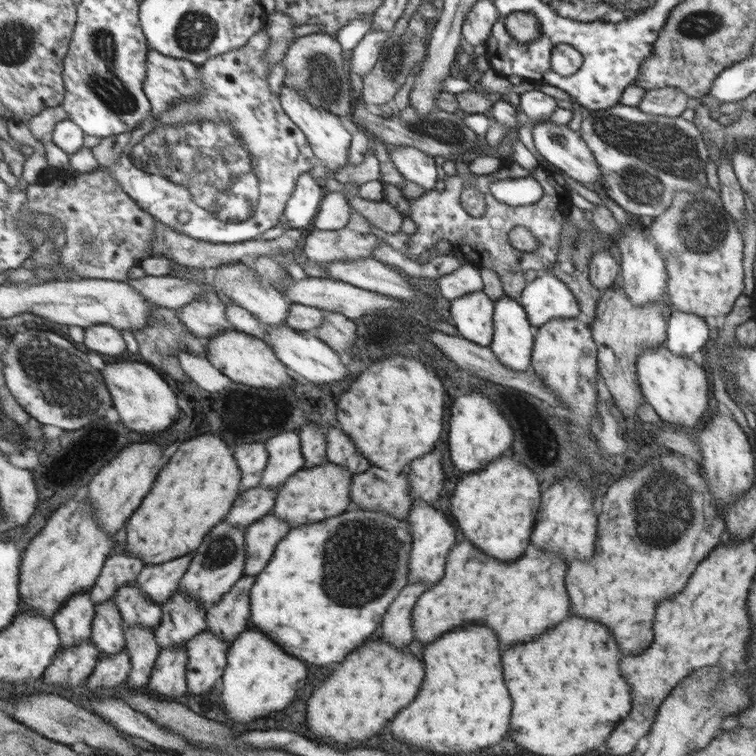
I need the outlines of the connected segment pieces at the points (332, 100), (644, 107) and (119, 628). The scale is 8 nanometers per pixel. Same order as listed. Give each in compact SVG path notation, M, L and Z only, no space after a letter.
M312 33L295 39L283 58L286 76L282 86L302 92L313 107L322 107L340 118L350 114L350 102L354 98L350 78L342 58L342 46L334 35Z
M673 87L653 89L644 92L637 107L646 114L656 116L680 117L693 99L682 90Z
M116 599L98 604L92 640L99 646L102 657L127 648L126 624Z

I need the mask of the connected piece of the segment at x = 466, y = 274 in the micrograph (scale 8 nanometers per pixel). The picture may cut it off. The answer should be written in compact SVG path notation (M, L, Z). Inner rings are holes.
M468 262L437 279L442 299L448 303L471 292L483 290L480 268L472 266Z

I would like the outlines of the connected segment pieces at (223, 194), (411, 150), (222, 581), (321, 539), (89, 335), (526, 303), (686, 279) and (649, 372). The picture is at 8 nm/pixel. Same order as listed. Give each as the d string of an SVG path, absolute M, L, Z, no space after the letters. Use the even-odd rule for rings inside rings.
M262 26L262 28L248 39L248 42L244 46L222 54L217 54L216 56L211 56L206 62L198 65L197 71L202 78L202 85L204 85L206 92L187 101L172 103L172 106L170 106L166 112L162 112L162 114L159 114L157 117L154 117L154 112L152 112L152 115L146 120L146 123L132 132L134 136L132 144L118 152L119 161L105 168L112 171L115 177L118 177L119 181L123 184L126 192L134 198L134 200L137 200L138 204L140 204L144 210L151 212L158 221L165 222L169 224L170 227L176 229L176 231L182 232L192 238L216 244L232 244L256 239L265 231L271 230L278 225L278 214L282 214L284 204L286 204L286 200L290 198L288 194L294 194L295 184L298 182L299 176L302 175L303 172L314 168L315 165L319 165L320 160L318 160L315 155L304 132L299 125L287 115L283 106L280 106L281 100L278 100L278 96L274 96L272 90L270 90L270 84L268 84L270 66L268 66L269 62L264 56L267 54L271 43L272 36L269 35L266 26ZM259 162L294 162L294 164L284 164L286 168L266 168L266 172L264 172L264 164L260 164ZM263 184L270 186L268 194L262 192Z
M400 145L389 149L392 162L405 180L423 186L426 191L435 188L438 170L433 156L413 146Z
M226 520L212 528L212 532L208 532L208 536L203 540L202 546L194 552L180 591L198 601L205 610L230 592L231 588L244 577L248 555L245 544L246 532L246 527L231 525Z
M353 505L344 511L342 515L291 528L288 534L276 545L268 565L264 567L260 574L255 576L256 580L252 585L250 595L250 625L259 629L262 628L264 632L272 632L272 636L276 636L276 640L280 640L280 644L284 644L284 648L288 648L288 652L296 652L296 656L300 656L300 660L308 660L308 664L328 666L328 664L334 664L334 662L342 662L352 650L362 646L364 640L378 630L376 624L382 622L387 608L399 595L400 590L408 584L408 563L409 558L411 558L412 544L413 534L411 532L411 522L408 519L400 520L388 513L361 509Z
M97 324L85 331L85 342L91 350L101 356L122 356L128 352L128 342L122 331L109 324Z
M548 271L524 287L518 301L537 328L550 319L576 318L581 312L574 293L562 279Z
M710 185L697 192L679 191L674 195L674 206L666 212L666 214L660 215L656 218L655 222L648 222L649 234L652 236L653 241L662 246L665 254L665 269L667 270L668 282L666 296L673 302L673 306L678 311L688 311L698 316L714 316L718 319L724 318L732 310L733 304L740 304L740 294L742 290L742 281L748 280L748 248L744 248L744 232L740 232L740 228L735 224L735 216L732 216L731 212L728 212L727 208L724 208L723 196L720 196L719 192L712 189Z
M666 345L646 349L639 354L638 379L642 393L664 424L698 426L708 410L708 382L704 370L690 357L675 355Z

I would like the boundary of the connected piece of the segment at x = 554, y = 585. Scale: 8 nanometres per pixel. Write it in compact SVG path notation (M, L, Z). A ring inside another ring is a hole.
M464 540L456 544L456 552L448 556L448 576L444 576L440 584L434 584L434 588L430 586L428 592L424 591L417 599L411 614L416 640L434 640L456 626L484 622L500 632L504 648L516 642L530 642L534 636L568 618L570 600L564 578L566 562L554 552L546 554L532 546L518 562L500 562L478 550L470 540ZM546 556L552 556L556 566L550 568L550 558Z

